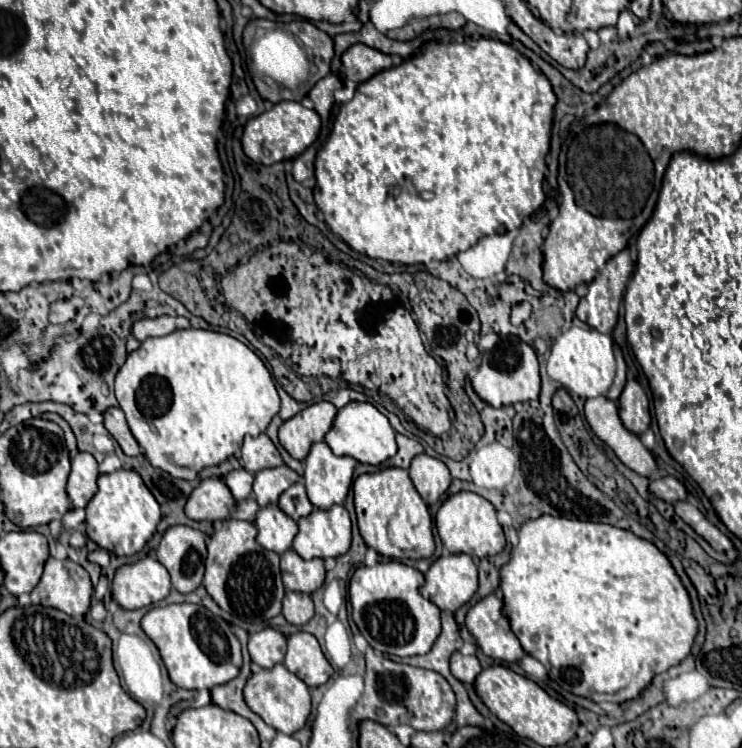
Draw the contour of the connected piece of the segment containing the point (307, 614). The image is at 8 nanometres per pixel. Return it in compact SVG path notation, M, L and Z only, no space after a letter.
M287 591L283 599L283 615L291 625L305 625L313 617L311 595L299 591Z

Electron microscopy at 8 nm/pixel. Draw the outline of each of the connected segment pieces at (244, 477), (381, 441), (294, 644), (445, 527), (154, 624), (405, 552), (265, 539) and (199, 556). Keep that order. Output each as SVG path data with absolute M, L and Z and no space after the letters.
M235 469L235 471L229 471L223 481L227 483L229 491L233 493L233 497L237 501L241 499L247 499L251 495L251 487L253 487L253 475L245 469Z
M351 401L345 407L337 409L331 429L325 435L325 443L331 447L335 455L349 455L361 463L371 465L379 465L397 453L395 431L389 425L389 419L369 401Z
M297 631L287 637L285 667L309 687L319 687L333 675L331 663L325 659L321 645L311 633Z
M459 491L455 495L449 495L437 511L435 525L443 545L451 553L469 553L483 559L487 555L497 555L505 547L505 535L497 521L495 507L485 497L471 491Z
M195 603L157 605L141 619L141 629L155 643L171 681L183 689L213 689L239 673L241 645L231 625Z
M385 467L375 473L363 473L353 481L357 525L367 547L387 559L425 559L435 551L431 515L413 487L409 473L399 467Z
M277 503L265 505L257 511L255 527L257 527L255 541L279 555L291 547L293 537L297 535L297 523Z
M187 525L165 529L157 547L157 559L167 567L173 587L181 593L191 593L201 585L205 553L205 535Z

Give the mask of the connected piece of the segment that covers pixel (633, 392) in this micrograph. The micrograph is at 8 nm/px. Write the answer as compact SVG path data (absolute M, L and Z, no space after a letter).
M629 379L619 401L619 417L633 433L645 433L651 423L649 399L635 379Z

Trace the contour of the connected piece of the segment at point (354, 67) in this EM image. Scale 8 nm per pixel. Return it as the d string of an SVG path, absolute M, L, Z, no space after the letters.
M361 43L349 47L343 53L341 61L343 61L343 75L357 83L363 83L369 77L373 77L375 73L393 67L393 61L389 55L385 55L377 49L371 49L367 45L361 45Z

